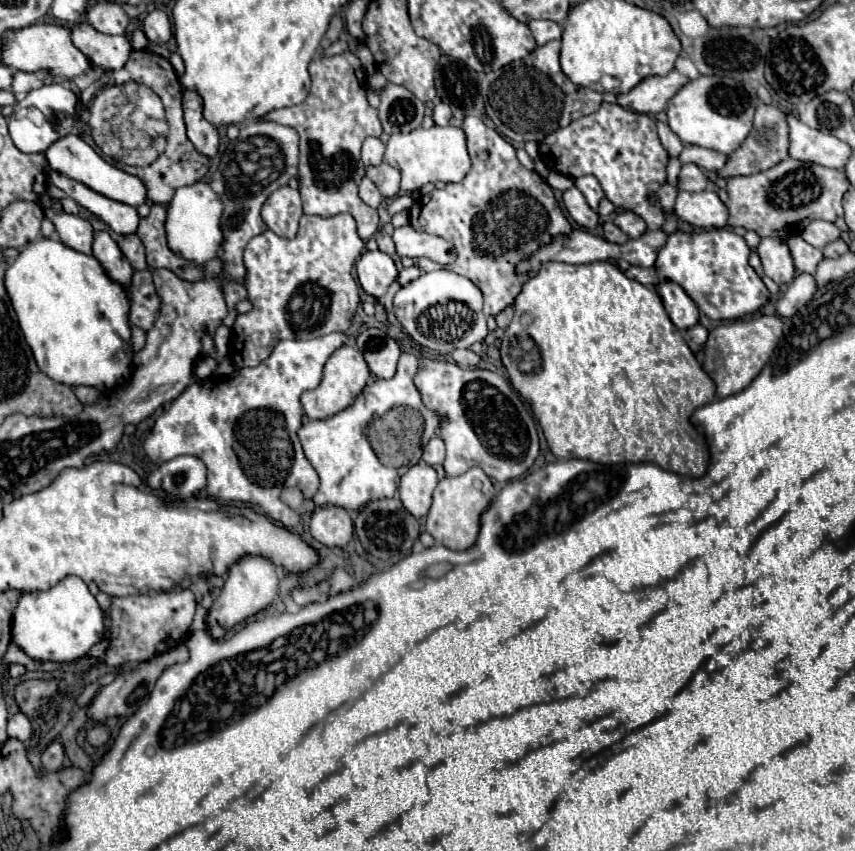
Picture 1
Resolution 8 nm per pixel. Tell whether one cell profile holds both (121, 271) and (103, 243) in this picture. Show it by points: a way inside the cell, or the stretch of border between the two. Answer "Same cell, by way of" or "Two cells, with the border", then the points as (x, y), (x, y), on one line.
Same cell, by way of (111, 254)

